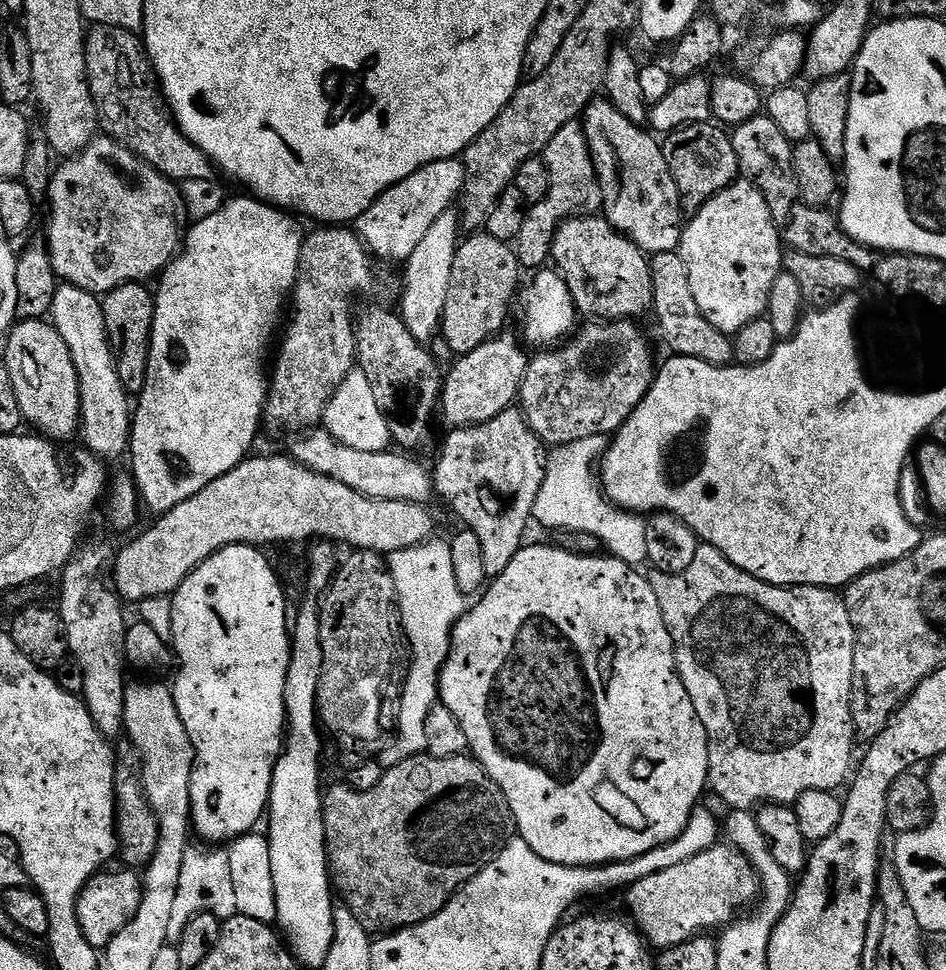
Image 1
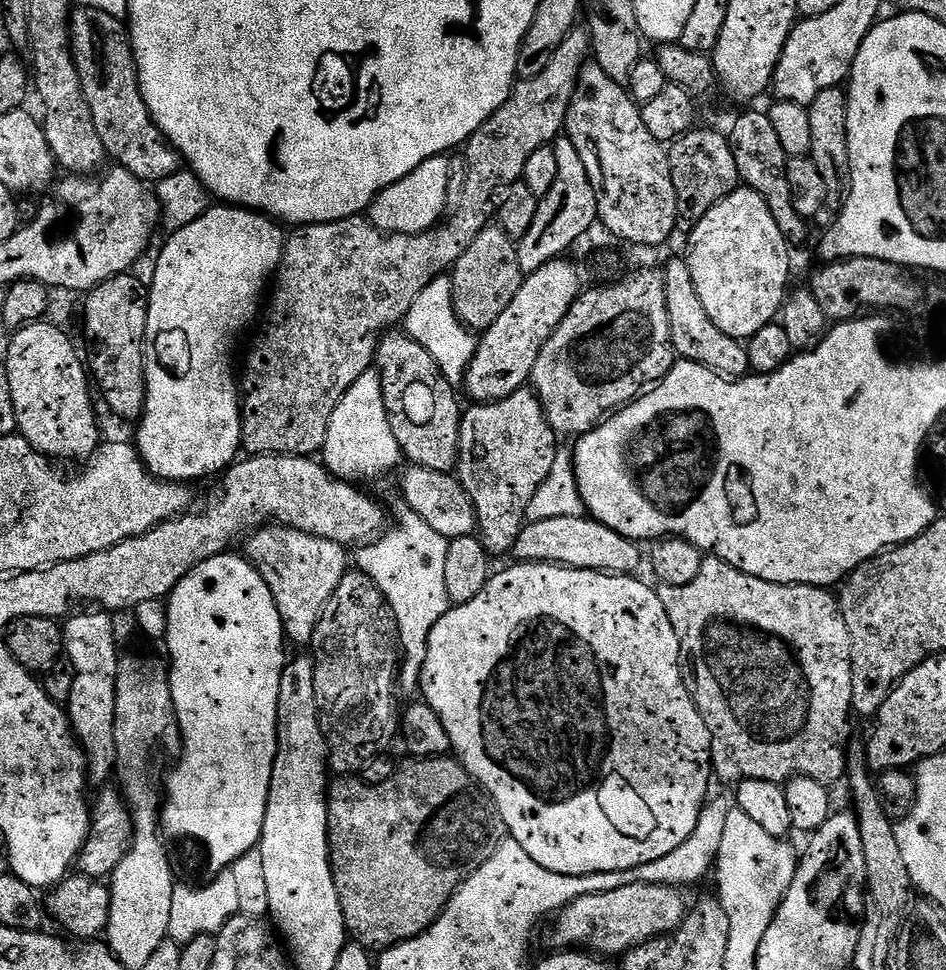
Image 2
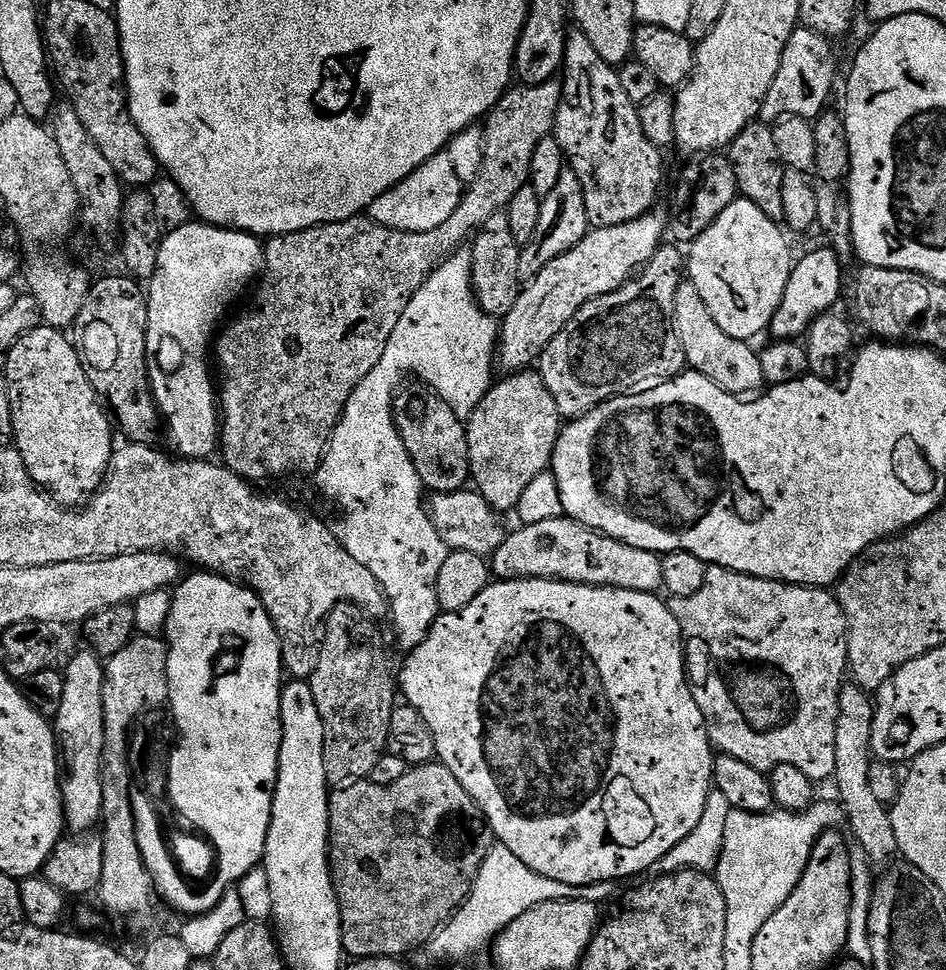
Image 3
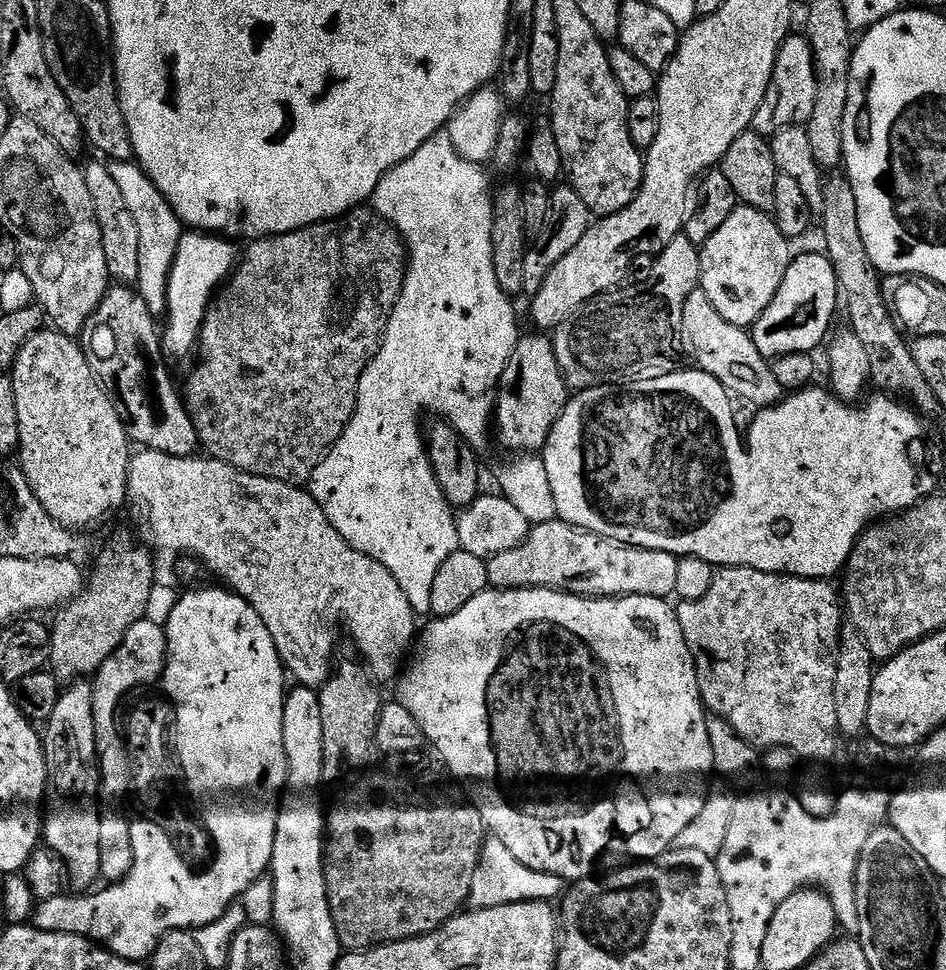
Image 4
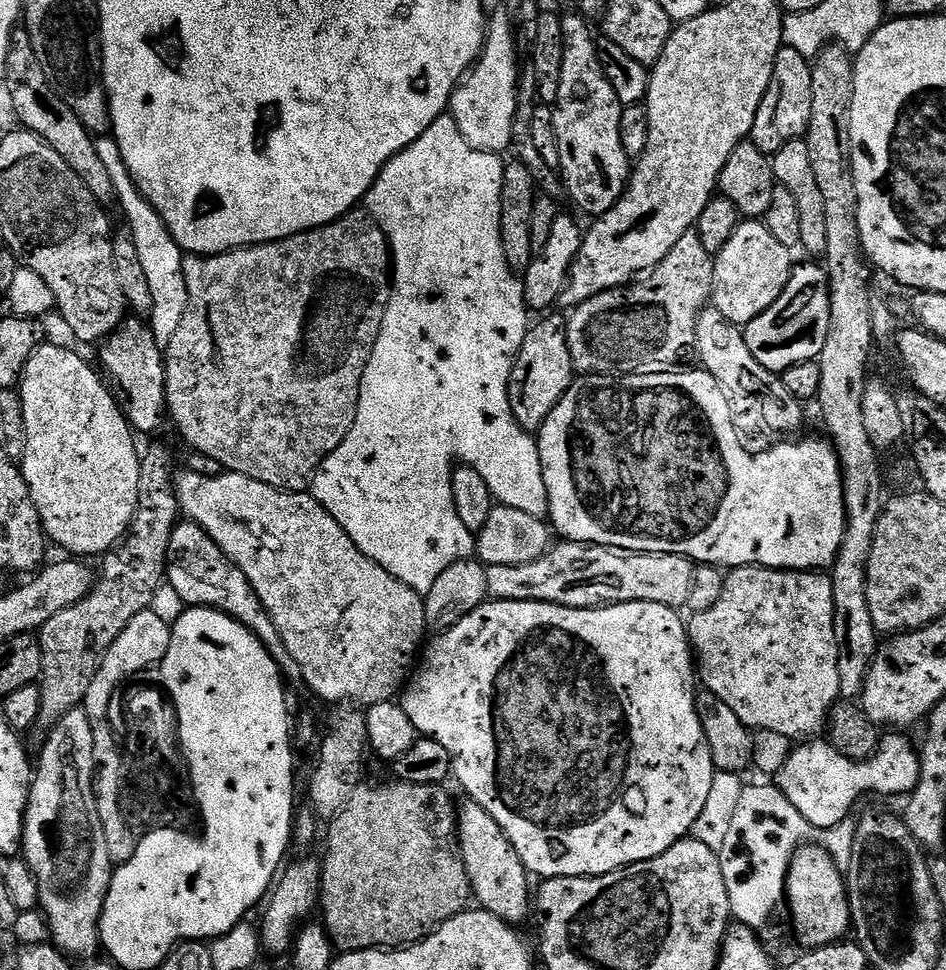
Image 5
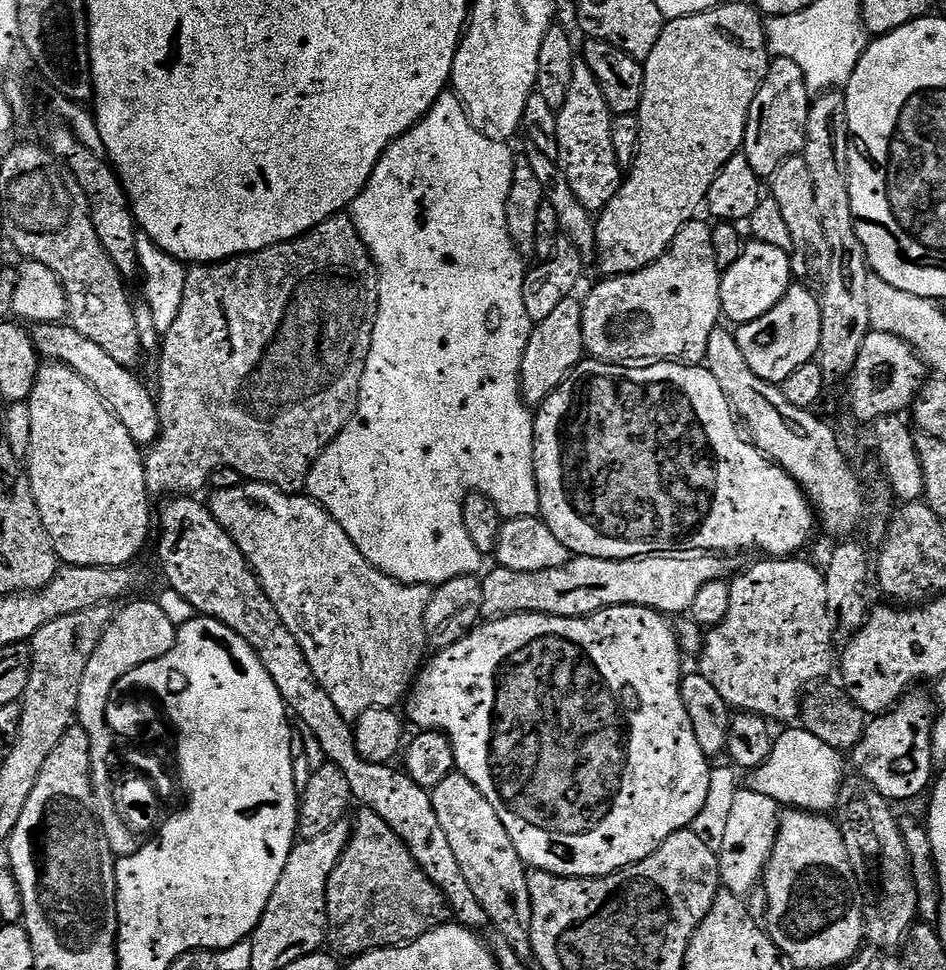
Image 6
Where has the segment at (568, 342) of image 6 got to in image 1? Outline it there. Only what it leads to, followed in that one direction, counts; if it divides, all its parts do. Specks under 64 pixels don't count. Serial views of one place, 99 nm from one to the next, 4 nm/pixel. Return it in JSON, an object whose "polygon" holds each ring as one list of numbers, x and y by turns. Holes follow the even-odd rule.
{"polygon":[[513,406,498,414,498,418,490,418,485,424,475,424,469,428,454,428,447,433,444,449,436,460,436,469,430,475,434,492,452,507,452,512,461,520,463,527,469,532,478,534,478,542,482,542,482,563,489,578,494,578,510,566,514,554,525,543,524,531,533,523,532,511,534,502,538,502,538,490,542,490,542,482,546,478,549,449,544,441,530,430,524,413]]}

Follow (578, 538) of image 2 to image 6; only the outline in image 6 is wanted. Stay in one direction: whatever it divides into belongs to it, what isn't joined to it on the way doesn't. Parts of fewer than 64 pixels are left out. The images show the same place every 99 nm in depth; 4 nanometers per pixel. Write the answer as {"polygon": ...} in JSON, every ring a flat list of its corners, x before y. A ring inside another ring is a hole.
{"polygon":[[706,552,657,554,629,560,577,556,568,559,566,566,533,572,506,570,496,566,482,580,483,615,499,618,516,616,519,612,537,612,547,616,593,616,604,608,633,604,676,618,691,613,694,598,702,591,702,586,706,586,706,582,728,580,733,575,732,564,728,560,731,559,727,555]]}

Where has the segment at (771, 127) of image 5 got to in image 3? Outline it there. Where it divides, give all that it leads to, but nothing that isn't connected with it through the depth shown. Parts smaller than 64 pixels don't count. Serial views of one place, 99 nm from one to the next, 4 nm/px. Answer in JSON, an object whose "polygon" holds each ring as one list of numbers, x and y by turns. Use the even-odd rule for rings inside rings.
{"polygon":[[803,26,797,27,795,34,786,42,786,50,782,50,782,62,778,62,778,74,774,74,774,83,770,85,770,94,766,94,763,106,760,107,759,119,764,122,775,122,781,120,784,116,797,116,803,120,815,121,821,112,829,107,828,99,832,96,832,87,836,84,836,52,832,49,833,41,826,36,820,36,813,28]]}

